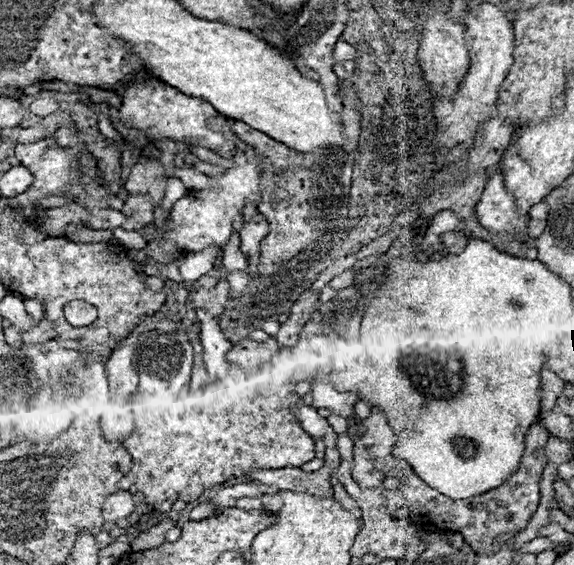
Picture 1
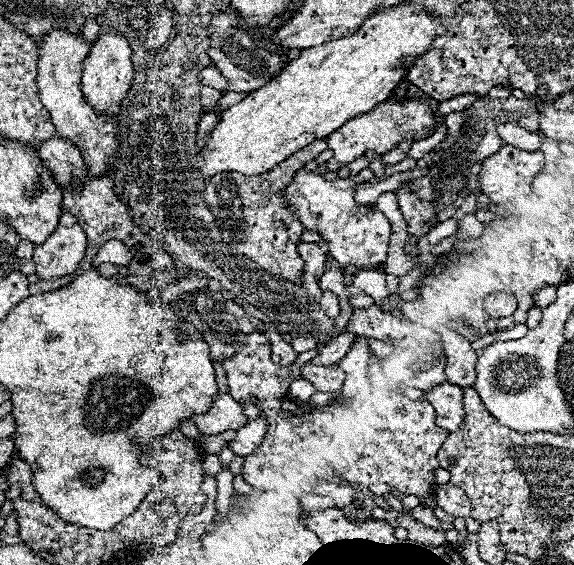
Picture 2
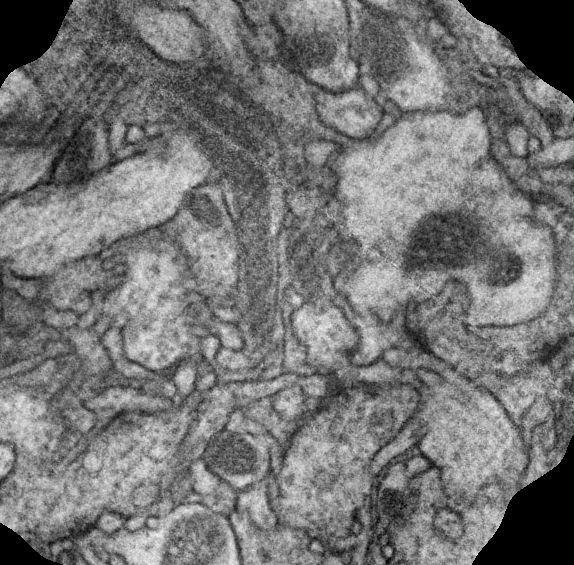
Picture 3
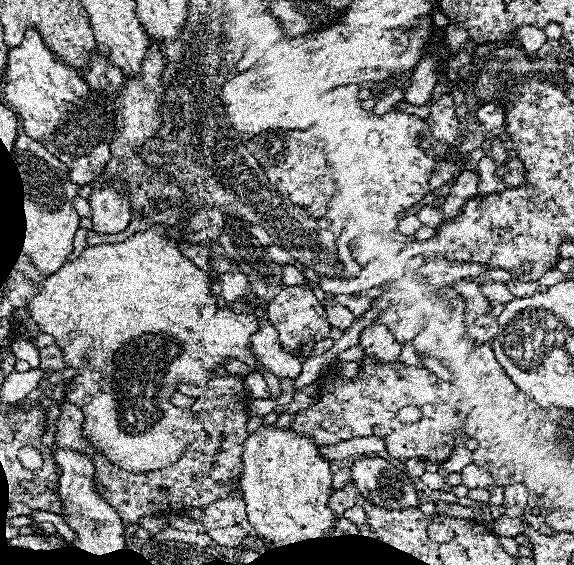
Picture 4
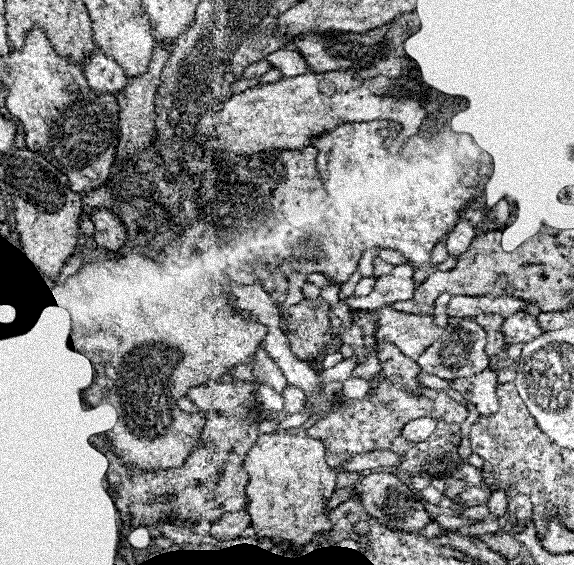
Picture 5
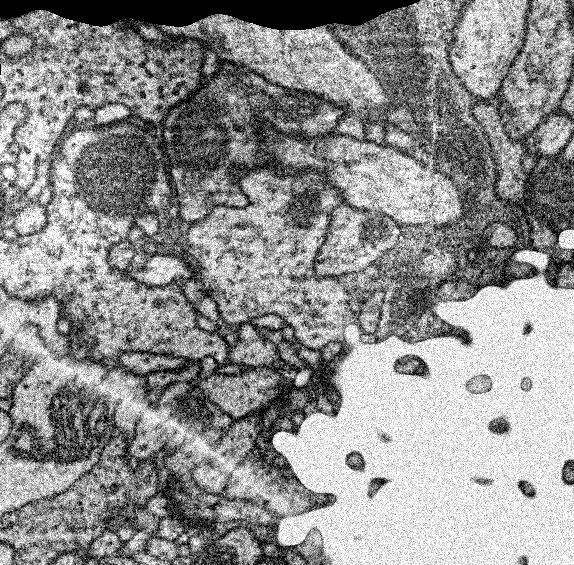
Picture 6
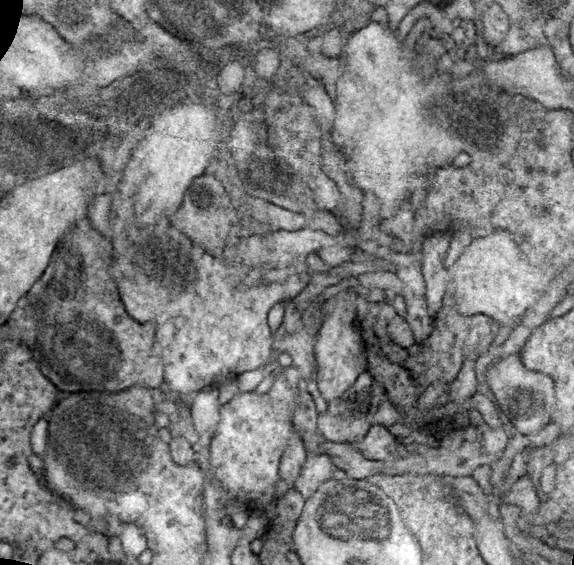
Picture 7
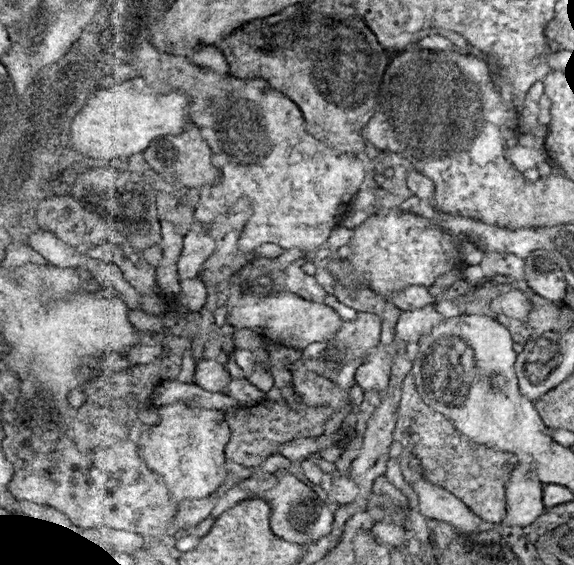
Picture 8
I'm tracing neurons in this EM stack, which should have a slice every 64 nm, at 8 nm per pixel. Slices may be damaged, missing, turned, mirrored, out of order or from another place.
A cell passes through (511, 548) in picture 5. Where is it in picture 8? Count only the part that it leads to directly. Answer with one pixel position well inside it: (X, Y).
(392, 536)

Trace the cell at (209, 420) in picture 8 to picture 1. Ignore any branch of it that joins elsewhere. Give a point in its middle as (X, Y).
(301, 561)

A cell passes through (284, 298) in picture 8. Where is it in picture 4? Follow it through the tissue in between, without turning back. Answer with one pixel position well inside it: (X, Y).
(405, 322)

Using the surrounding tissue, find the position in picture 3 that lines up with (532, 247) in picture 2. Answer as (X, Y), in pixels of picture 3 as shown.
(80, 486)

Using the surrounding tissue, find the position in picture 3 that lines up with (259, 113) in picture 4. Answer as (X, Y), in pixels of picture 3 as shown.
(187, 171)

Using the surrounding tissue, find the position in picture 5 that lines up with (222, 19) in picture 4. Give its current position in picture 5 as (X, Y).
(226, 39)

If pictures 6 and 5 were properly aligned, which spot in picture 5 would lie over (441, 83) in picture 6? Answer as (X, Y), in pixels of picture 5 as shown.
(211, 16)

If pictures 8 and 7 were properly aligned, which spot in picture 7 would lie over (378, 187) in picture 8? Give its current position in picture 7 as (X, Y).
(191, 410)

